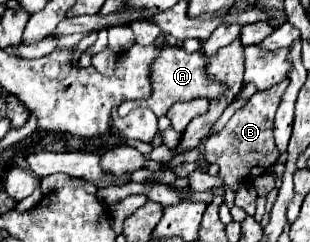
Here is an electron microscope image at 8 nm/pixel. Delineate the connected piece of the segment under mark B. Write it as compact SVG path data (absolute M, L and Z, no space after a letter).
M286 82L276 84L274 88L256 92L246 102L244 108L234 112L234 116L228 120L228 124L220 132L208 136L204 156L210 164L220 166L218 174L224 178L224 184L230 186L232 190L238 190L244 182L250 182L254 176L264 174L268 166L278 160L278 150L272 138L272 122L274 122L274 112L278 110L284 90L286 90Z

